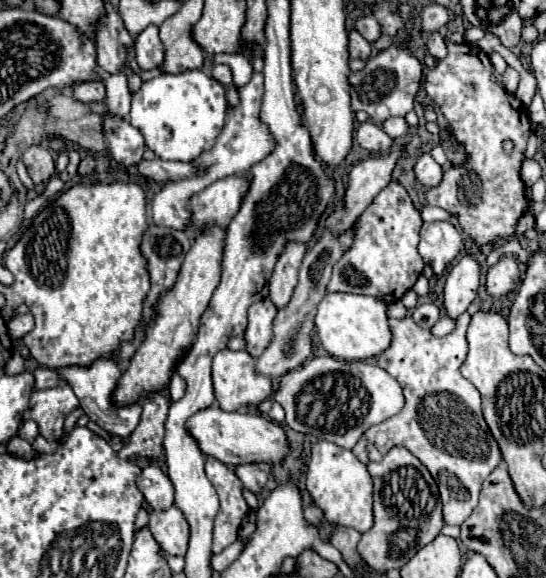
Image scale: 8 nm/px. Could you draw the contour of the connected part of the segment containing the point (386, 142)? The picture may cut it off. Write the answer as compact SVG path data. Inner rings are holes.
M372 121L360 123L358 131L356 131L356 141L362 149L368 149L370 153L382 153L388 151L392 147L392 139L382 131L382 127L378 127Z

